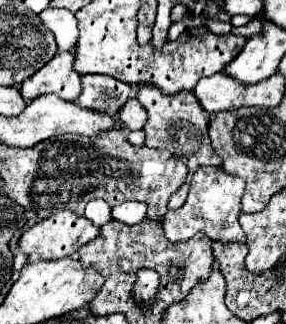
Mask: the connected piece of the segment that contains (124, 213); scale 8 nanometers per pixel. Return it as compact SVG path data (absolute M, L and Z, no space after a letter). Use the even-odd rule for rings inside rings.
M128 201L128 203L112 207L112 219L118 219L128 225L134 225L146 219L146 213L148 213L146 203L138 203L138 201Z

